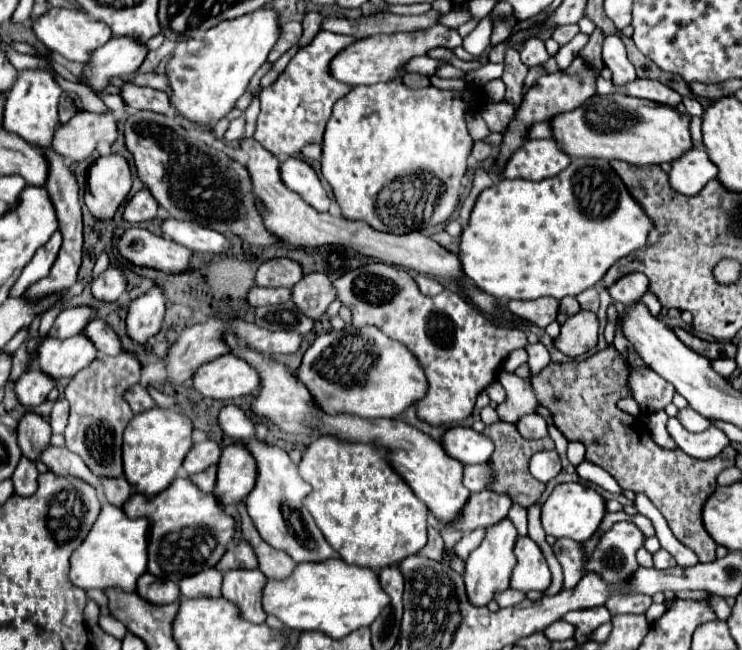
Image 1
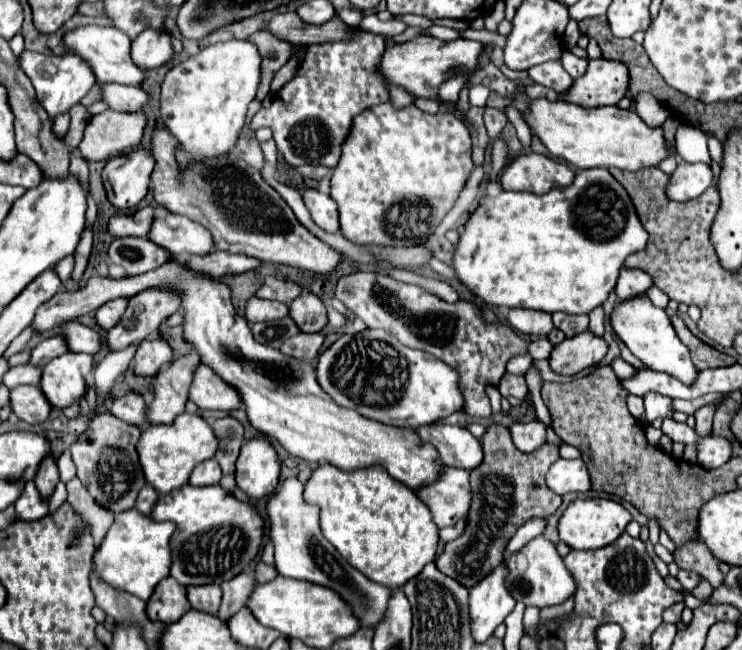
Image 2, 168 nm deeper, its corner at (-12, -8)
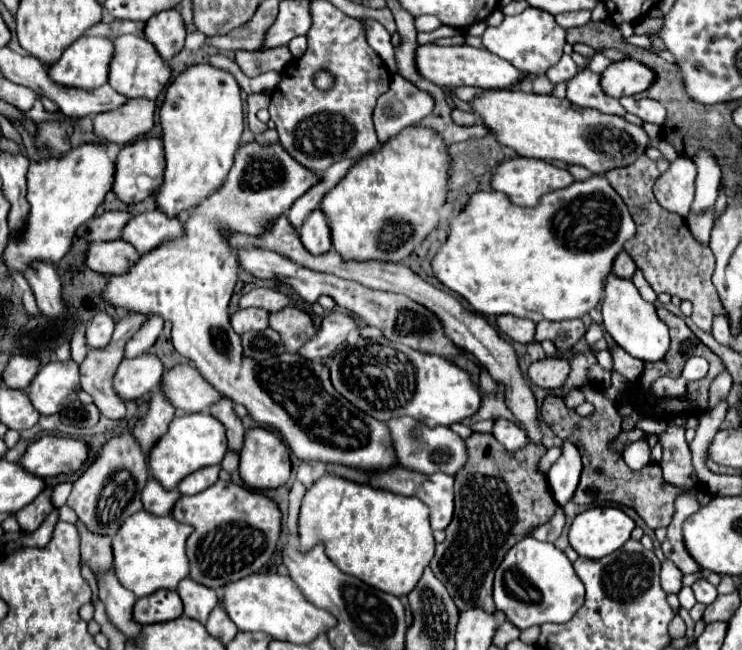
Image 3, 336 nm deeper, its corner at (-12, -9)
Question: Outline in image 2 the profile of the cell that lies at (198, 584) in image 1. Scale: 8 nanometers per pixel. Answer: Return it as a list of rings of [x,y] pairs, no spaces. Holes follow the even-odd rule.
[[[188,586],[188,600],[194,610],[216,614],[220,608],[220,586]]]

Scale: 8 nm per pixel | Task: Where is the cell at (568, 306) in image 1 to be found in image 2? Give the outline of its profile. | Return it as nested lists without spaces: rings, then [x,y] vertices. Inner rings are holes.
[[[556,312],[552,318],[554,318],[554,326],[560,328],[566,336],[574,336],[574,334],[578,334],[578,332],[588,328],[588,316],[586,314],[574,316],[574,314]]]

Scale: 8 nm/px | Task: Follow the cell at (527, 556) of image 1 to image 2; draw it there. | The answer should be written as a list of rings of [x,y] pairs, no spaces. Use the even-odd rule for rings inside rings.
[[[536,536],[522,550],[518,550],[516,554],[510,554],[508,568],[510,568],[510,574],[506,578],[506,586],[514,596],[514,600],[524,602],[526,606],[544,608],[552,604],[562,604],[566,598],[574,594],[574,580],[566,570],[562,556],[556,552],[556,546],[544,536]]]

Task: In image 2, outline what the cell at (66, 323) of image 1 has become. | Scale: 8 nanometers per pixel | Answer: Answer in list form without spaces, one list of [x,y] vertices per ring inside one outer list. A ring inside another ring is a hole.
[[[56,334],[56,336],[44,338],[44,340],[32,350],[30,364],[34,364],[34,366],[44,366],[44,364],[48,364],[52,358],[56,358],[56,356],[60,356],[60,354],[66,354],[66,352],[68,352],[66,338],[64,338],[62,334]]]

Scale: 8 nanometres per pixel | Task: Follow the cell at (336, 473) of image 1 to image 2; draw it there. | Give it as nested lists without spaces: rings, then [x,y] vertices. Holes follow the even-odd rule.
[[[332,464],[318,466],[304,486],[304,498],[320,506],[320,528],[334,548],[366,578],[400,588],[434,560],[438,528],[416,492],[408,490],[376,466],[376,470],[344,472]]]

